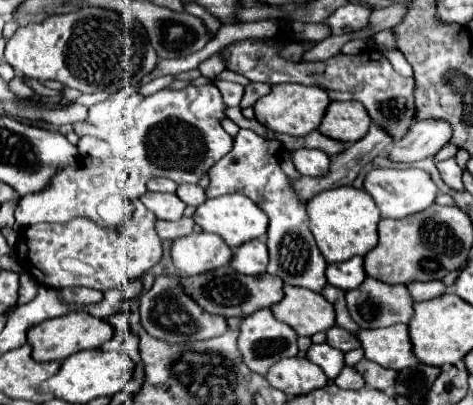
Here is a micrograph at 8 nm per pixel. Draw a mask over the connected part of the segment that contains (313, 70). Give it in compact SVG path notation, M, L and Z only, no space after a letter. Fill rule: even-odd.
M239 41L231 49L225 51L227 69L245 75L251 81L277 85L277 83L303 83L303 85L317 85L329 93L331 101L359 101L367 109L373 125L385 129L393 141L405 137L411 125L417 121L415 113L415 81L411 77L399 75L389 59L379 53L377 49L369 47L357 55L343 55L337 53L327 61L317 63L291 63L277 55L279 49L257 43L257 41ZM351 97L351 99L343 99Z

